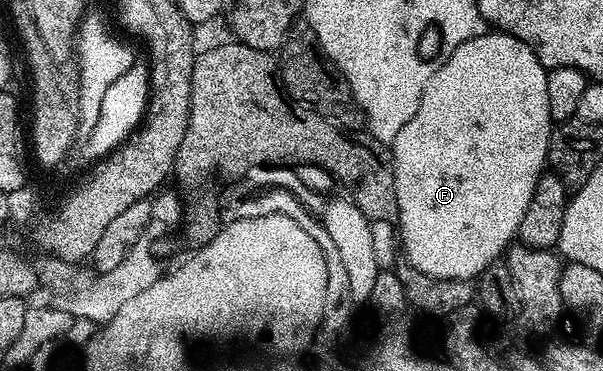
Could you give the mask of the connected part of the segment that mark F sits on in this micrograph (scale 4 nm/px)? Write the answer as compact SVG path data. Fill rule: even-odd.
M485 32L476 38L458 44L450 57L430 76L426 88L422 92L422 100L418 104L418 112L398 132L398 136L390 144L390 165L396 177L396 195L400 217L400 238L404 241L403 257L418 272L426 272L435 278L467 278L475 279L481 275L492 262L497 261L509 249L510 243L517 237L520 221L536 191L536 181L545 173L548 160L548 137L552 135L554 123L550 116L550 100L546 96L546 76L548 70L540 63L538 56L522 40L513 34L503 32Z

